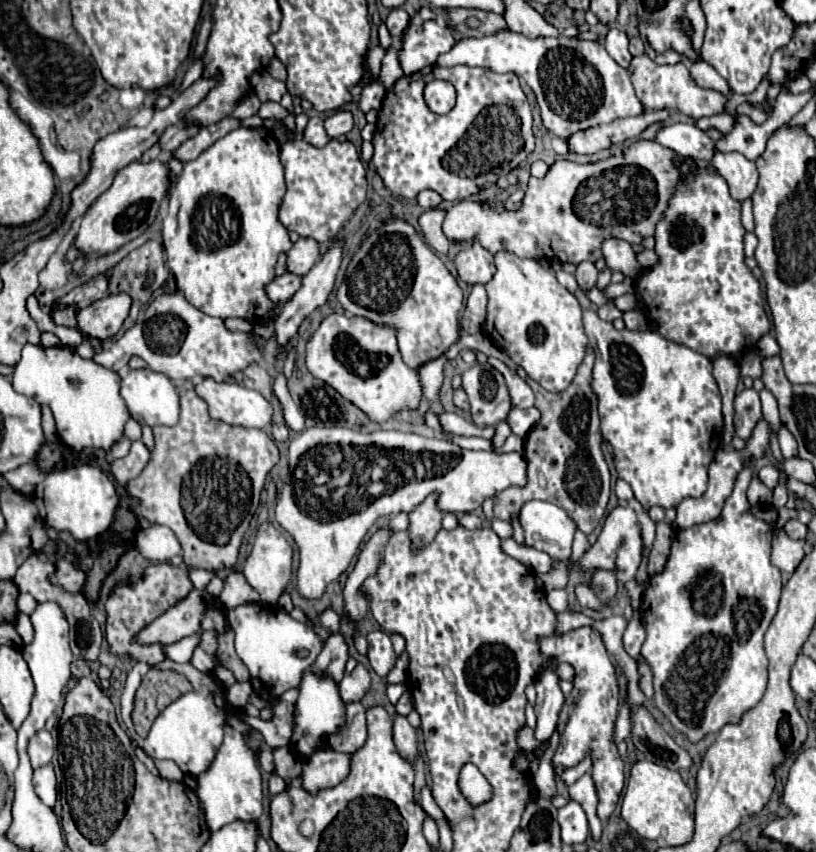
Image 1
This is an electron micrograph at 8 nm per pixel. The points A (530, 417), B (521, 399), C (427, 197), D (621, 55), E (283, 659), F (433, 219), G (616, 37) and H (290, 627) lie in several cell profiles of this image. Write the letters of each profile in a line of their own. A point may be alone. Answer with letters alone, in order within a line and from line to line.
A
B
C
D G
E H
F

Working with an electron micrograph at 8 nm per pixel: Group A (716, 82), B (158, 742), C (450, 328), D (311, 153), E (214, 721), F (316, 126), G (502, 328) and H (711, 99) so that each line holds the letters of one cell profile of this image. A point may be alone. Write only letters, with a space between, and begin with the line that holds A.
A
B E
C
D
F
G
H

